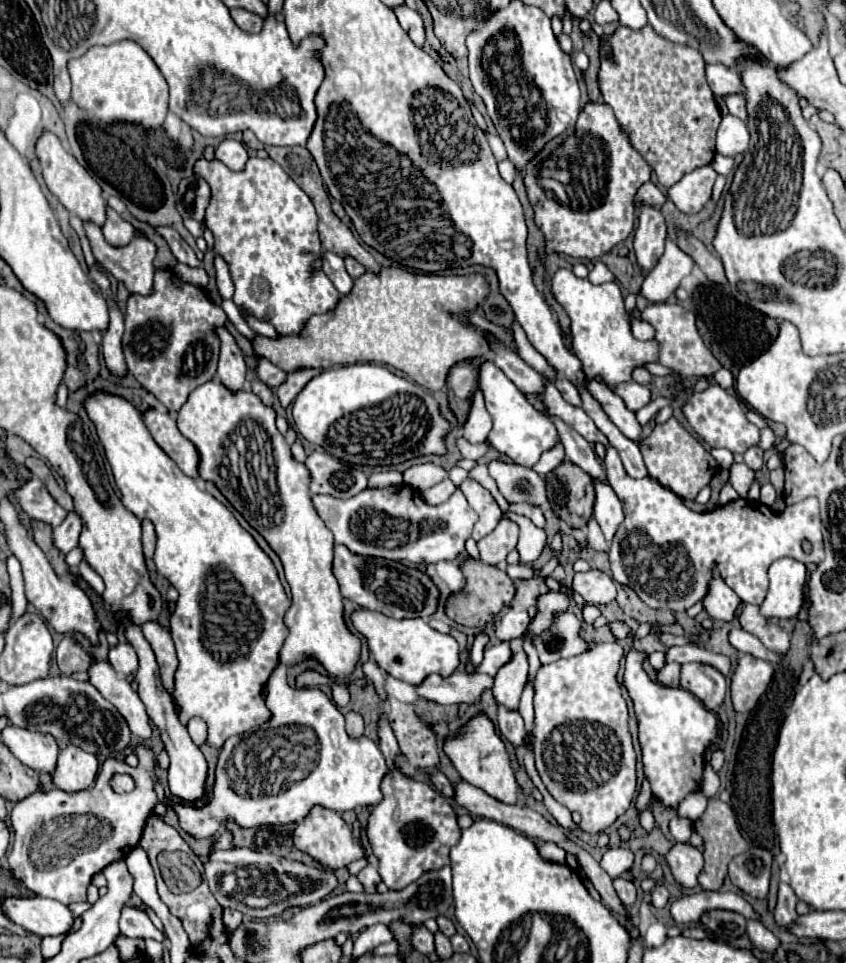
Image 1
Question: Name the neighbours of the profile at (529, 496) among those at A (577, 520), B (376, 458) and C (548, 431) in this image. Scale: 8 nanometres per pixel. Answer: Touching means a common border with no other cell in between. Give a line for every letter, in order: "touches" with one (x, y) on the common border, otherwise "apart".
A: touches (546, 491)
B: apart
C: touches (522, 465)

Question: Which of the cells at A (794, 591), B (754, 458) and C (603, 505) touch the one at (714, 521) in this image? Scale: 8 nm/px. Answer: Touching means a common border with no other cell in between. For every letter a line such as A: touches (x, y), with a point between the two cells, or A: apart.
A: touches (768, 570)
B: apart
C: touches (622, 508)

